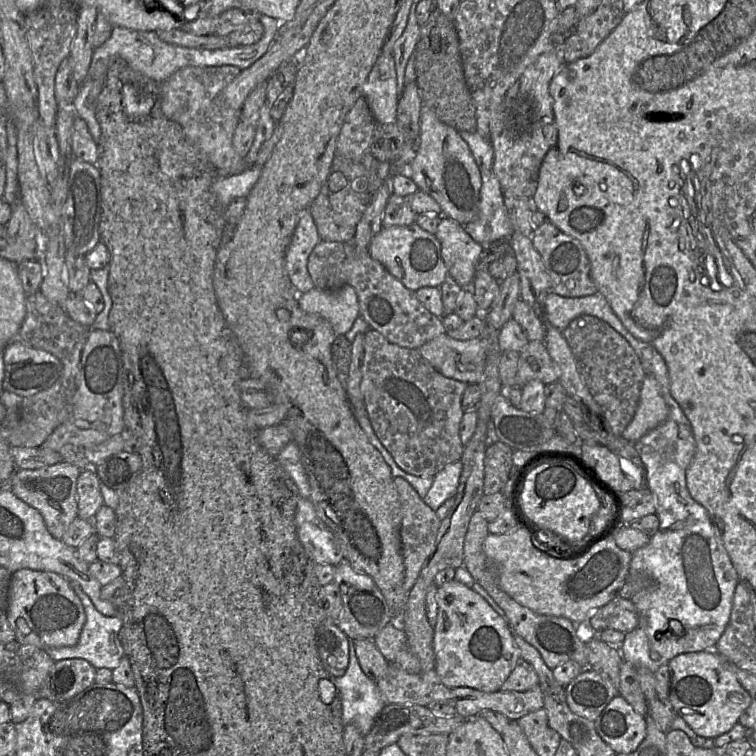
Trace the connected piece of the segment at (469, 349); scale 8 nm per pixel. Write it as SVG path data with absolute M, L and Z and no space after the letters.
M445 333L417 349L434 369L447 378L468 384L478 384L482 378L487 356L484 338L455 340Z

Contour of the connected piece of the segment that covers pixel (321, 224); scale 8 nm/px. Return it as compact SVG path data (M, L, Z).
M370 152L359 160L335 154L329 173L309 207L322 240L353 243L356 226L383 183L377 171L378 162Z

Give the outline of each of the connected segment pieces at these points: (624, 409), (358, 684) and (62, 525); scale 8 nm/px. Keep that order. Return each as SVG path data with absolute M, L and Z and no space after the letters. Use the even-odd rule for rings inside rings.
M590 315L573 319L562 332L577 369L604 414L607 432L621 435L633 419L645 377L640 359L628 341L605 321Z
M348 637L349 665L344 675L335 677L340 691L344 726L353 724L365 736L386 702L376 685L362 670L355 652L355 640Z
M59 462L34 470L16 470L10 480L15 496L42 515L52 537L61 540L69 525L78 517L77 479L81 470L73 464Z

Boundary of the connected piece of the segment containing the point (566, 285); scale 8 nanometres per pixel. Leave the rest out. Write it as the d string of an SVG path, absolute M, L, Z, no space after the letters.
M549 220L535 227L530 239L550 277L551 290L565 297L588 296L597 292L590 277L588 256L579 240L562 232Z

